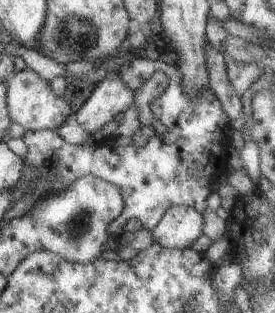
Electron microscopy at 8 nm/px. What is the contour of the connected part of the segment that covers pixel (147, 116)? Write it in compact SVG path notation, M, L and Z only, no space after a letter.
M154 72L141 86L134 91L133 106L137 109L137 114L139 116L140 124L146 124L151 126L153 124L154 114L152 108L152 102L161 96L165 92L166 86L169 84L169 79L163 72Z

